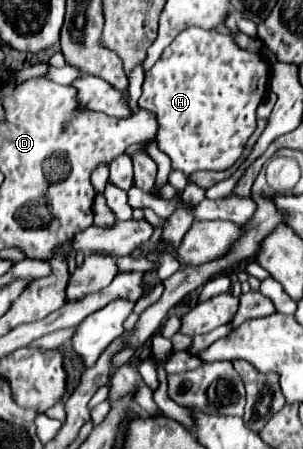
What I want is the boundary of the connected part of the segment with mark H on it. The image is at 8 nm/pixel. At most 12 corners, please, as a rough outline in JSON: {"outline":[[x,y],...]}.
{"outline":[[181,31],[141,109],[185,175],[229,169],[271,67],[225,35]]}

